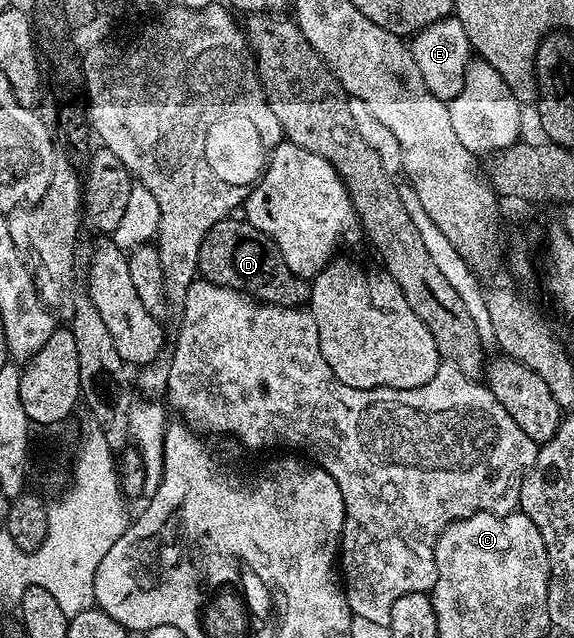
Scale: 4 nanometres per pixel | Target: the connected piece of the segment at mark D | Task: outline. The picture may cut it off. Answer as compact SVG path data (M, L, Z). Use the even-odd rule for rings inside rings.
M228 218L217 222L214 229L205 234L199 251L198 275L217 286L225 286L246 295L254 296L256 300L262 300L264 304L279 304L283 308L306 305L309 300L308 281L291 273L289 266L285 266L285 258L281 258L281 250L277 250L275 243L264 232L247 223L246 219L235 219Z

